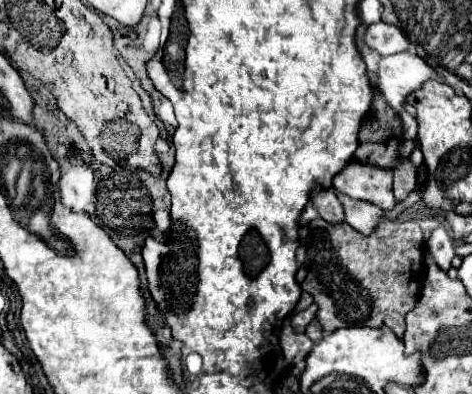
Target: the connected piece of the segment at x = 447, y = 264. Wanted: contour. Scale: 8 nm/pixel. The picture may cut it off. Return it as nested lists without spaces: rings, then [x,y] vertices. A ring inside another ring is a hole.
[[[439,226],[439,228],[433,232],[433,236],[429,238],[427,250],[429,250],[429,254],[433,256],[433,260],[437,262],[437,266],[439,266],[441,270],[447,272],[447,270],[451,268],[451,260],[453,260],[453,256],[455,256],[455,248],[453,248],[451,236],[447,234],[447,230],[445,230],[443,226]]]

